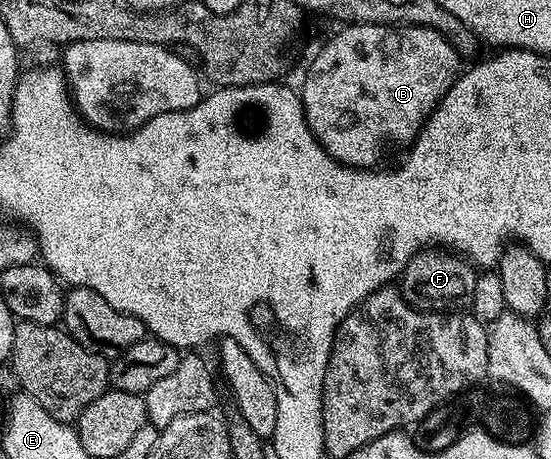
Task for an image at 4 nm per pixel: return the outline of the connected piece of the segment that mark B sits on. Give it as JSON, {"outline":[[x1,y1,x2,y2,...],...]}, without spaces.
{"outline":[[360,22,357,24,343,25,343,30,335,38,330,38,326,42,326,47,315,56,310,62,310,71,306,74,306,79,300,85,300,97,304,116,308,120,308,128,316,136,316,140,325,148,331,158,338,162,343,162,345,166,355,168,370,168,375,165,374,162,382,154,385,146,390,146,393,142,403,142,409,144,414,141,417,133,421,130,426,119,440,104,440,100,452,88,452,84,458,79,460,65,458,58,460,52,454,46,450,39,445,38,440,32,428,28,427,26,377,26,374,22]]}

